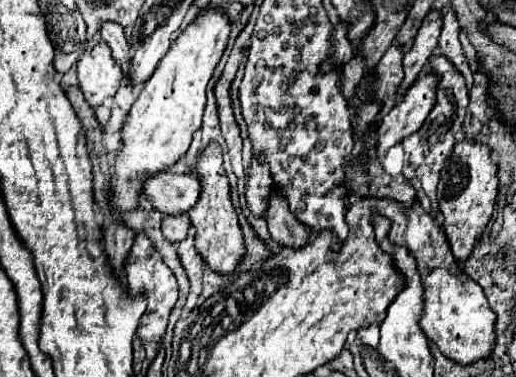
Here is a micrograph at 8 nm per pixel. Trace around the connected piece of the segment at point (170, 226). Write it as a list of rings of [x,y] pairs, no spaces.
[[[165,215],[163,217],[161,231],[163,231],[167,241],[171,241],[171,243],[183,241],[187,237],[187,229],[189,229],[189,217],[187,215]]]

